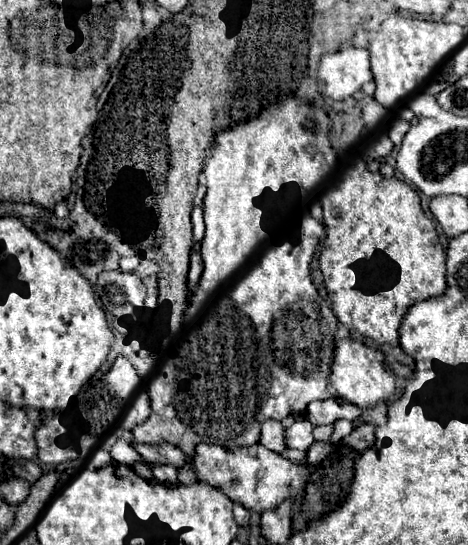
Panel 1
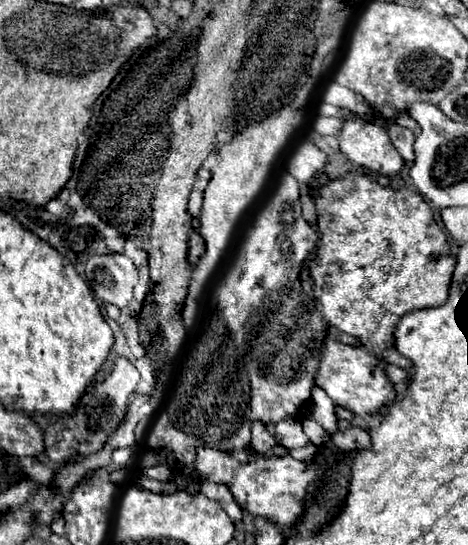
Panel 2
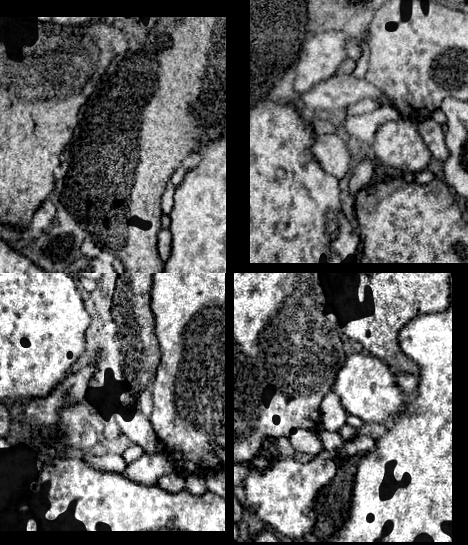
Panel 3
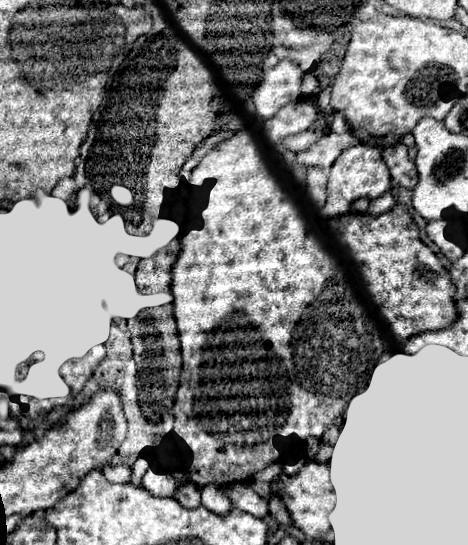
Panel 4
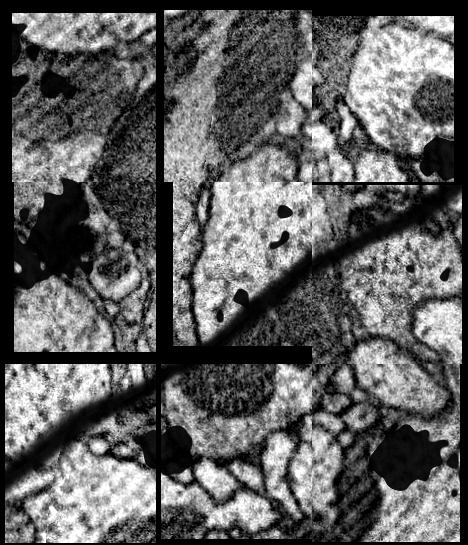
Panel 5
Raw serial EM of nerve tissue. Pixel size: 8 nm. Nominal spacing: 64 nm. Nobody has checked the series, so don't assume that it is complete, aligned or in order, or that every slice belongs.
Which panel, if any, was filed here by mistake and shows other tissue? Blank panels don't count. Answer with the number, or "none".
none

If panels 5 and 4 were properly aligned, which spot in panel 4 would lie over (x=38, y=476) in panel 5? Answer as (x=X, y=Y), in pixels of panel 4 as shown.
(x=62, y=484)

